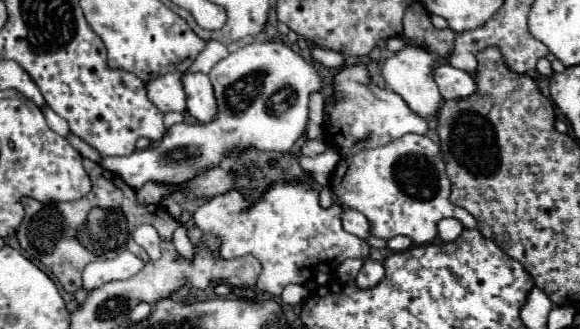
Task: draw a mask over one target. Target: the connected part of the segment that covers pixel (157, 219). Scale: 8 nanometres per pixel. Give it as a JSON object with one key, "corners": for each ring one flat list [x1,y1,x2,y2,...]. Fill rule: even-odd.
{"corners":[[83,159,83,167,93,183,83,199,71,203,39,203,35,199,25,199,25,219,17,231,23,251,49,267,69,293,81,289,81,271,85,265,117,257,137,225,149,223,157,233,173,233,181,225,163,205,149,205,149,209,137,205,135,191,119,175,105,171,99,163]]}

